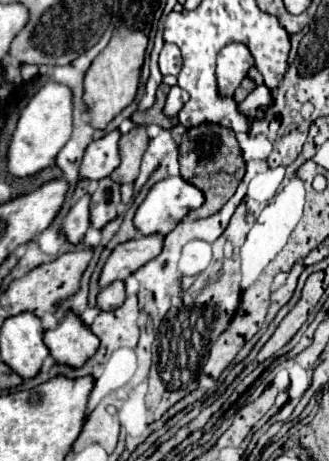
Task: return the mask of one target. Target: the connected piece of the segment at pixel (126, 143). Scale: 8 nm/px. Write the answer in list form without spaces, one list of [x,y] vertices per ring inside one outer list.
[[[135,127],[119,139],[119,157],[121,165],[109,175],[117,183],[133,183],[139,175],[141,157],[149,145],[145,127]]]

